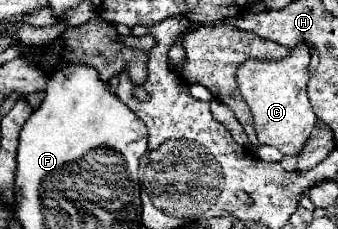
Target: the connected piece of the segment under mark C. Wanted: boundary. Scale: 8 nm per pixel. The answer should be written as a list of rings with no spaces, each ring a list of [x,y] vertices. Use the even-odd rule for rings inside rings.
[[[300,43],[296,47],[290,47],[290,51],[292,53],[288,57],[278,61],[244,61],[236,71],[236,81],[244,101],[254,115],[254,129],[258,141],[280,149],[284,155],[298,155],[312,129],[316,127],[318,117],[314,115],[314,109],[306,95],[306,67],[310,63],[308,45]]]

